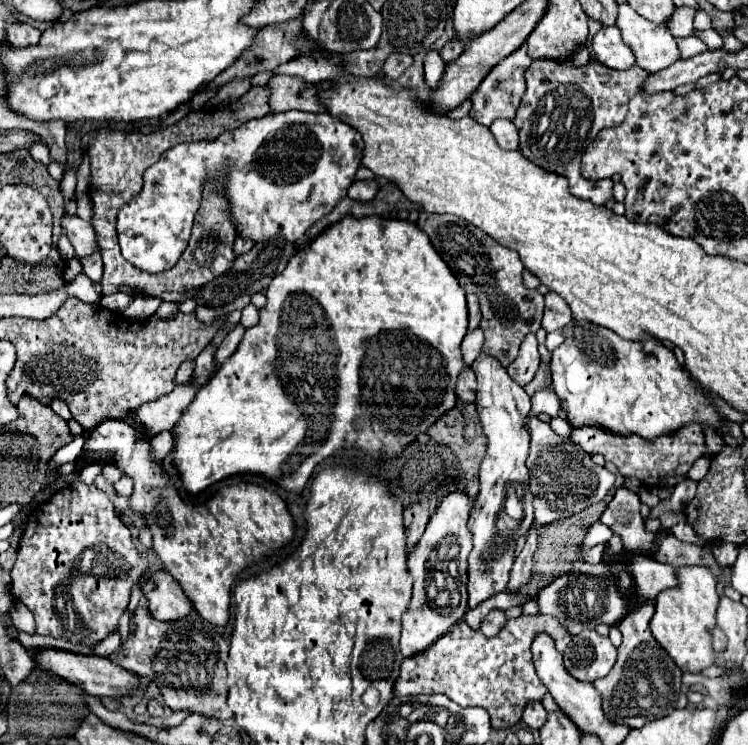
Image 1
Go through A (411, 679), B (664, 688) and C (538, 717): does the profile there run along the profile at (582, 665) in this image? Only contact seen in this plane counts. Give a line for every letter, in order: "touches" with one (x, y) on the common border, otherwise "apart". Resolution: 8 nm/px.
A: touches (568, 645)
B: touches (610, 669)
C: apart

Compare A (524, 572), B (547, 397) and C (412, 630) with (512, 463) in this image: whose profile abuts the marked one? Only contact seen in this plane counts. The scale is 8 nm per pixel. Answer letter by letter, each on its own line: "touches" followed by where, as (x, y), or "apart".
A: touches (509, 572)
B: touches (530, 405)
C: touches (469, 554)

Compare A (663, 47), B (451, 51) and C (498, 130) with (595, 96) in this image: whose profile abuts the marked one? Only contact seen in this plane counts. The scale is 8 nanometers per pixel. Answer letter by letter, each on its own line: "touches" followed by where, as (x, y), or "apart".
A: touches (642, 69)
B: apart
C: touches (518, 133)

